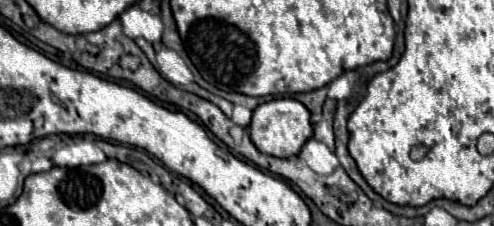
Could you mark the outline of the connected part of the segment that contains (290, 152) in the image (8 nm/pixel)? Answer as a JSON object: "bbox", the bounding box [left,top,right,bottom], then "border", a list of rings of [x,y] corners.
{"bbox":[247,98,313,158],"border":[[[273,98],[269,102],[259,104],[253,110],[253,118],[247,126],[251,142],[255,148],[263,154],[275,156],[275,158],[291,158],[295,156],[301,146],[313,136],[313,126],[311,126],[311,114],[309,110],[295,98]]]}

